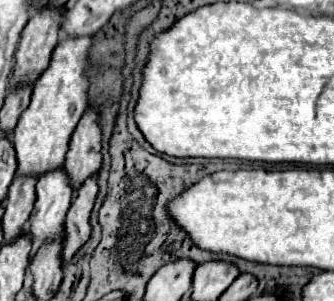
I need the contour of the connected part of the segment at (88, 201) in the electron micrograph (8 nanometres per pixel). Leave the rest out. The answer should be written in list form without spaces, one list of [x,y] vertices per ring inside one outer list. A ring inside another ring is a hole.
[[[94,173],[92,177],[88,177],[74,195],[72,207],[66,215],[66,223],[64,223],[64,265],[68,263],[68,259],[86,243],[86,239],[90,237],[90,225],[88,225],[88,217],[90,211],[94,207],[94,199],[98,193],[98,185],[96,185],[96,177],[98,173]]]

